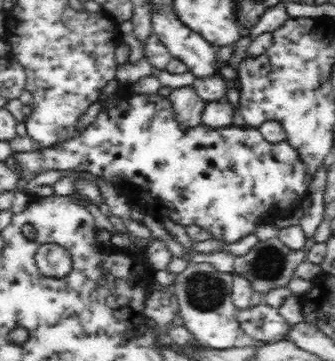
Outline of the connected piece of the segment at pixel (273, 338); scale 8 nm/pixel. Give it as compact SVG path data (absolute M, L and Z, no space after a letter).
M260 303L237 312L240 326L249 336L264 343L277 342L289 336L293 324L281 314L279 307Z

